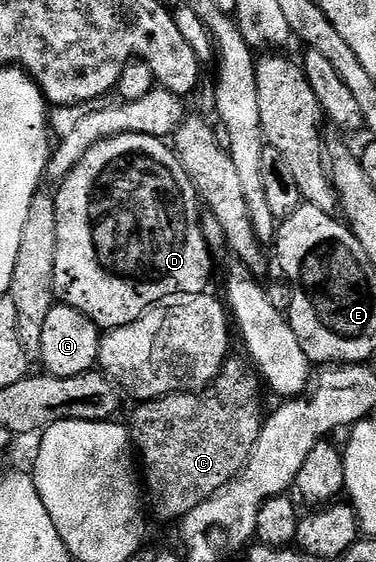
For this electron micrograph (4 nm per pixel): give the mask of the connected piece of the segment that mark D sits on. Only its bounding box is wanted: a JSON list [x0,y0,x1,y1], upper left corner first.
[54,134,211,331]

